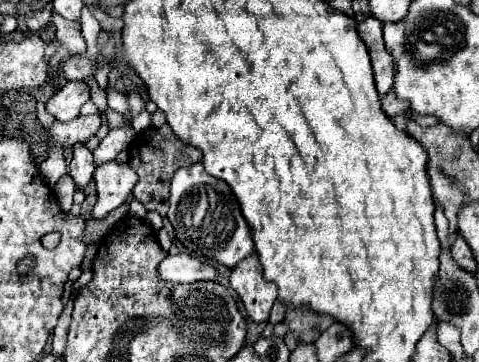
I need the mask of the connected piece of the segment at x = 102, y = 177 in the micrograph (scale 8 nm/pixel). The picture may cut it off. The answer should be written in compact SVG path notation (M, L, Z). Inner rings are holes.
M121 162L97 166L93 178L97 184L97 204L93 208L93 218L105 218L111 210L129 200L129 194L139 180L133 168Z

